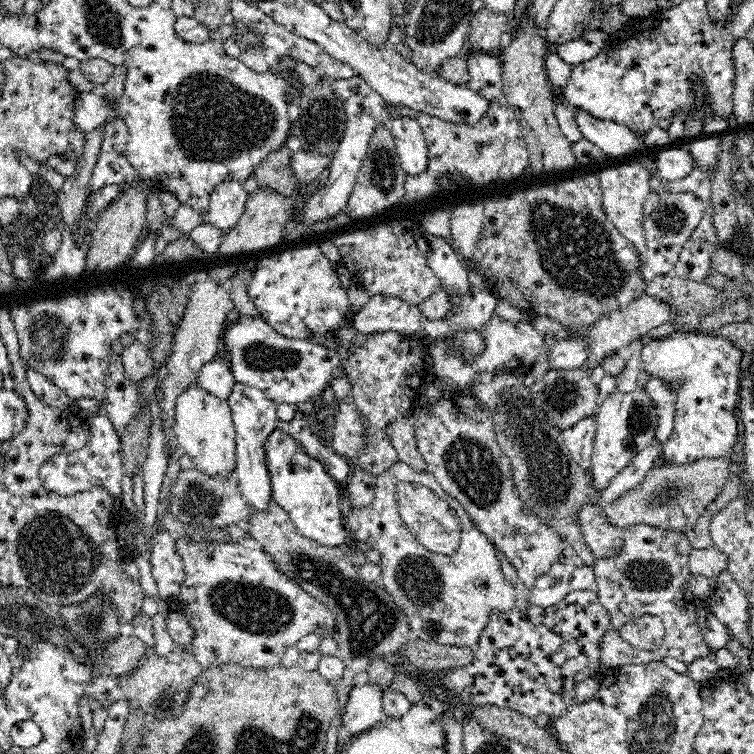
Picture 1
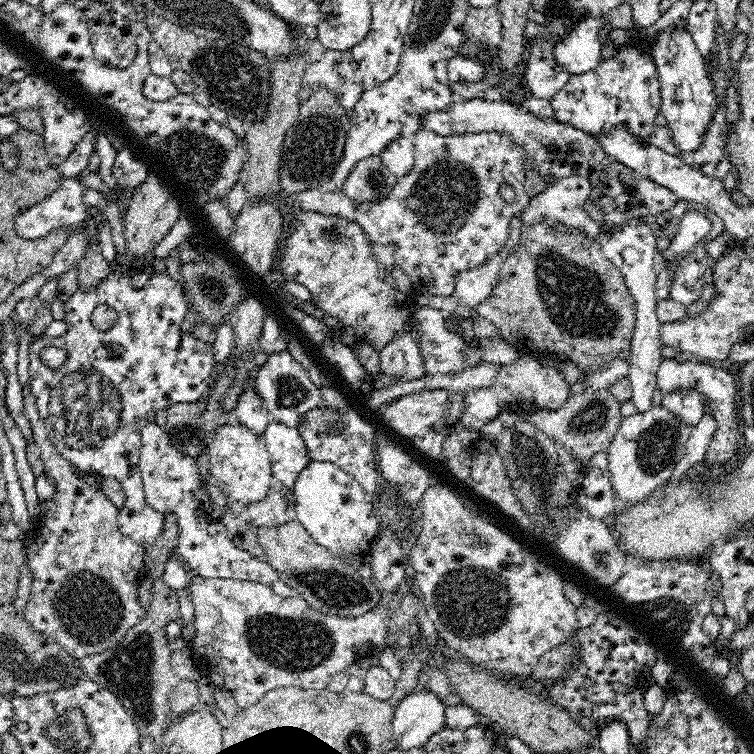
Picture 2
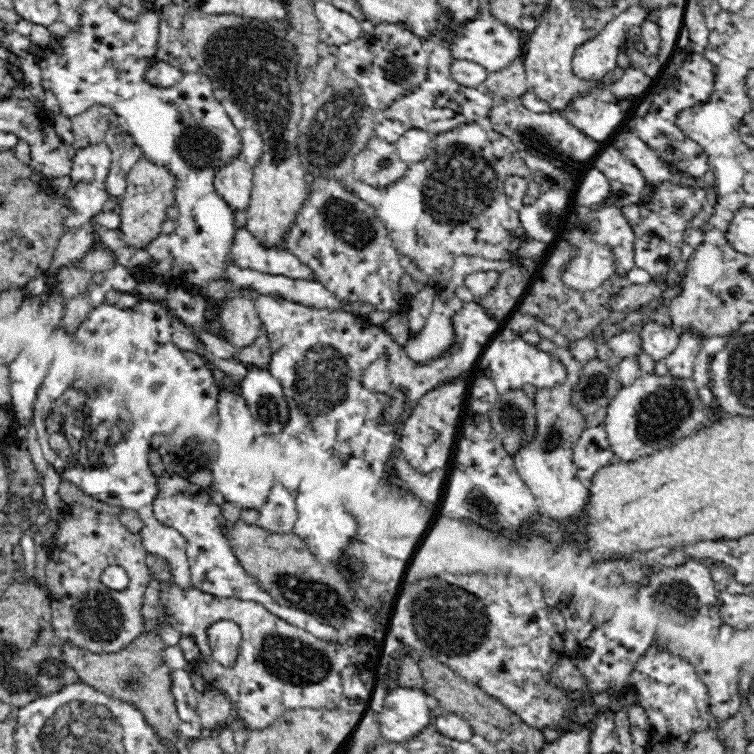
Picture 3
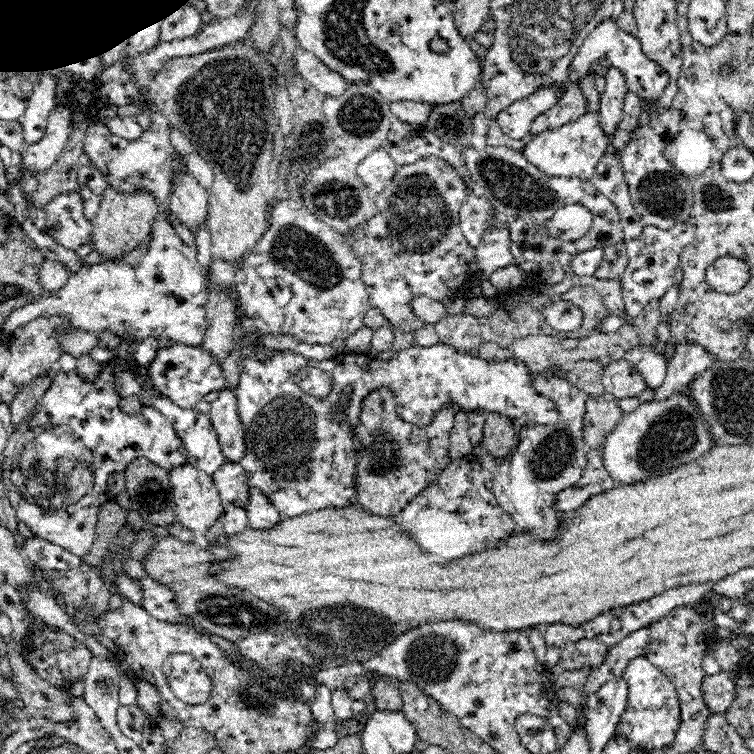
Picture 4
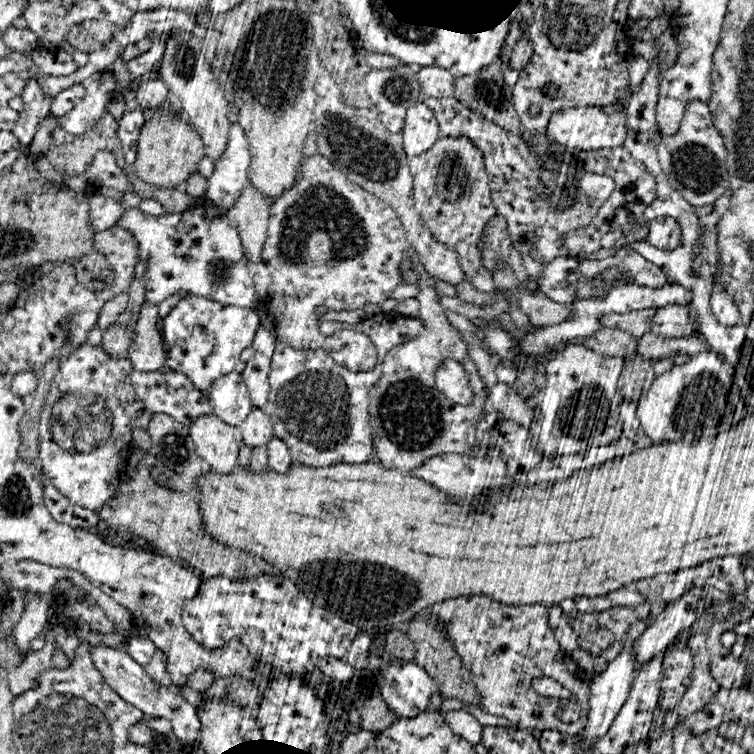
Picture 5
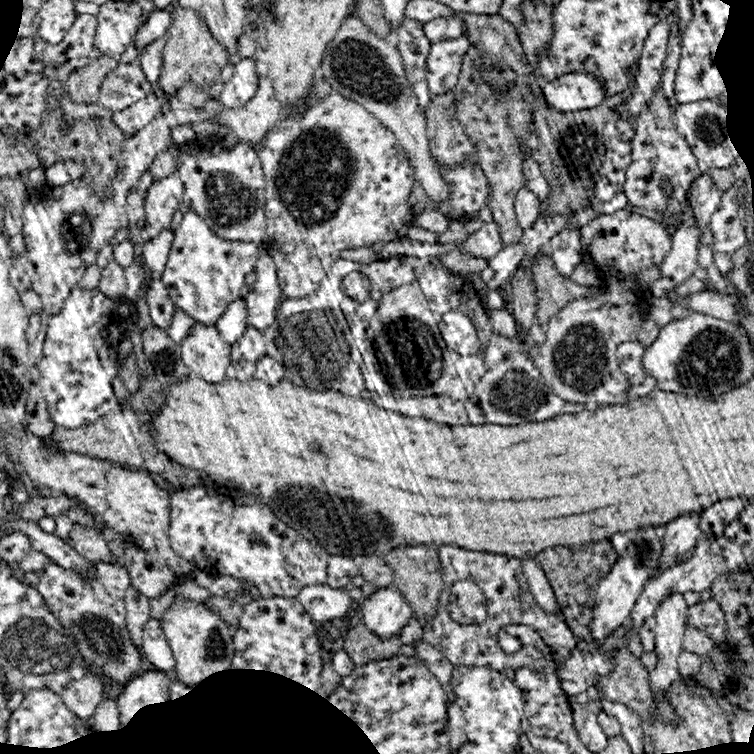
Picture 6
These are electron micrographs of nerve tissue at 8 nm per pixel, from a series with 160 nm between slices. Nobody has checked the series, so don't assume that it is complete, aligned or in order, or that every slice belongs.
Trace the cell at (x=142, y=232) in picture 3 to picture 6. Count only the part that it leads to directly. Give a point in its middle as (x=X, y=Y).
(x=191, y=57)

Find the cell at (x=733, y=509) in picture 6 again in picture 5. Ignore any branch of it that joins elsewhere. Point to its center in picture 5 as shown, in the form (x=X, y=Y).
(x=726, y=573)

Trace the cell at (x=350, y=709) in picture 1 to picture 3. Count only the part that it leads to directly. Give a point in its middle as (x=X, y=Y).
(x=405, y=714)

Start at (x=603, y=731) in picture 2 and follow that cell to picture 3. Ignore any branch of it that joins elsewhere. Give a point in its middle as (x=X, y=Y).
(x=604, y=739)

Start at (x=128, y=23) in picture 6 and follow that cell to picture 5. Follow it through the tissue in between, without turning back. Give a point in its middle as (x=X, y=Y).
(x=99, y=89)

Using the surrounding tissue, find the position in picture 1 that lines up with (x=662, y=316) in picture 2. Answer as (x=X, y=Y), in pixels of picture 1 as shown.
(x=654, y=283)

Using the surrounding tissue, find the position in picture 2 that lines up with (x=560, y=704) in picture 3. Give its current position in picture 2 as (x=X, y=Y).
(x=582, y=683)

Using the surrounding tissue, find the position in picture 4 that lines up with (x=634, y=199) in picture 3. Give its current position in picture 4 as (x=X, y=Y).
(x=621, y=238)

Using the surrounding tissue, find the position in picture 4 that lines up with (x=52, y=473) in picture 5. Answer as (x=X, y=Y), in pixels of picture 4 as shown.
(x=27, y=520)

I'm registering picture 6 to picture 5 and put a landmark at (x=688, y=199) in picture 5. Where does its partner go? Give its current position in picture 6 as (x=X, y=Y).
(x=699, y=157)

